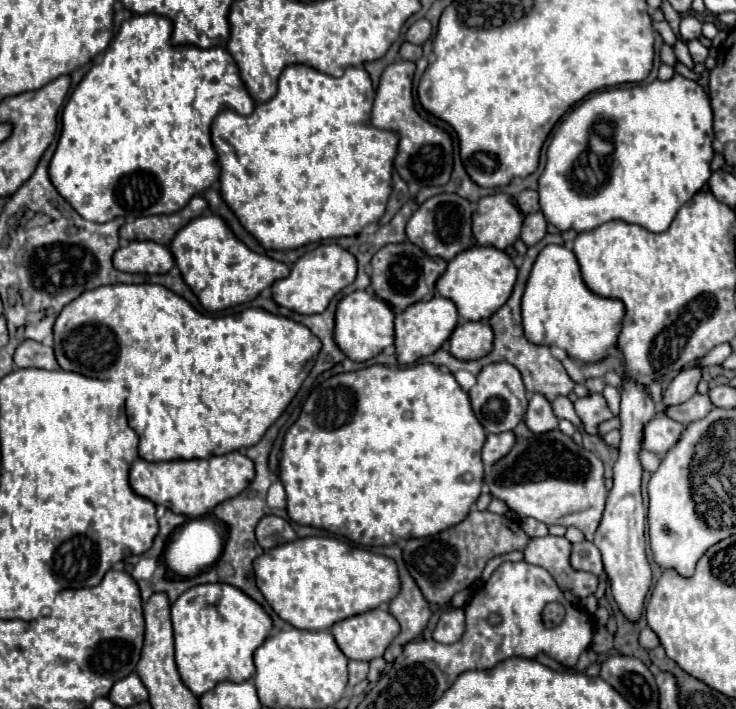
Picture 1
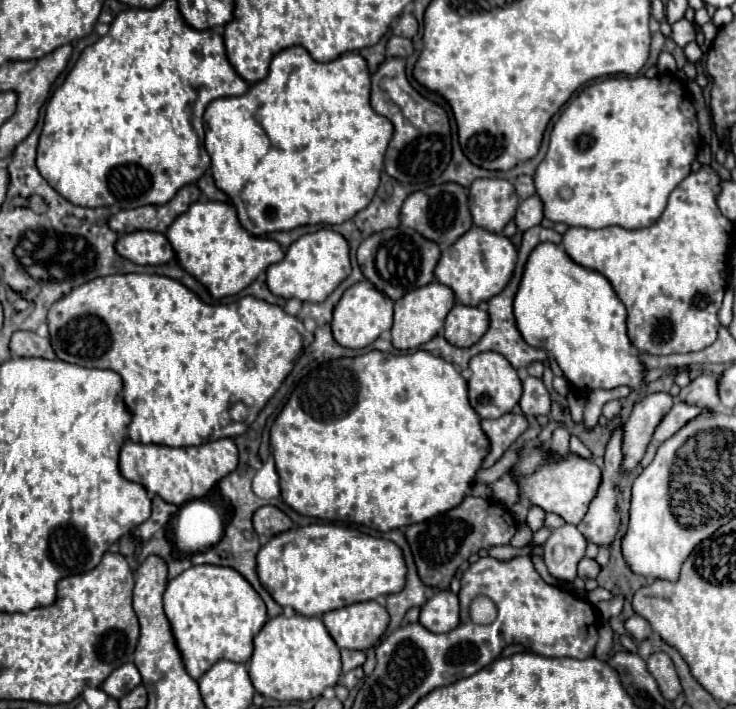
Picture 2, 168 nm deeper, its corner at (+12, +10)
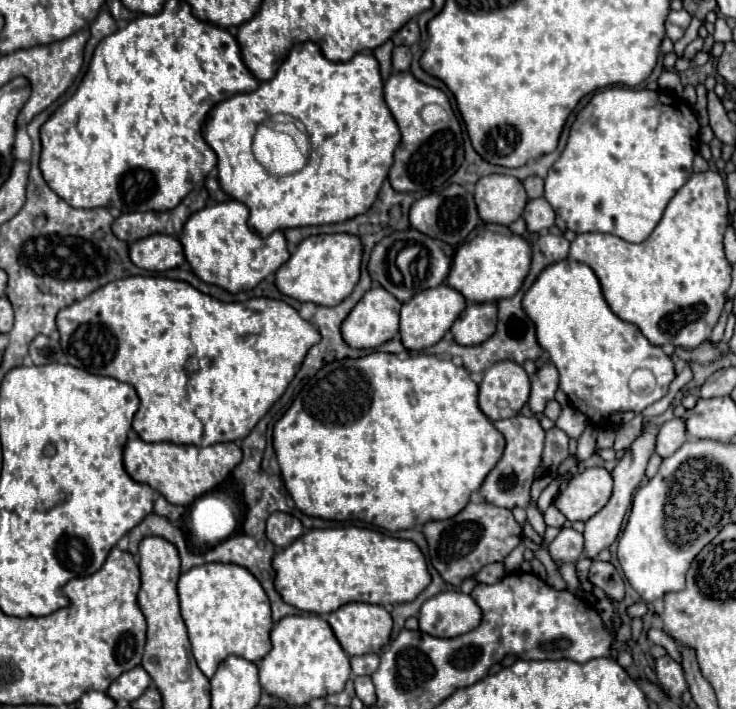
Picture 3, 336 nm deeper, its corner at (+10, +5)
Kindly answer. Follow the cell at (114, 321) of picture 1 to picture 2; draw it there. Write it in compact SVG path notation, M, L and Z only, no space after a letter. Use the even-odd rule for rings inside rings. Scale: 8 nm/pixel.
M116 274L116 276L104 276L104 278L90 280L52 304L52 308L48 310L48 328L50 328L52 348L60 360L78 364L84 368L108 368L122 376L122 380L124 380L122 396L124 396L128 410L132 412L132 422L128 426L130 440L142 442L142 444L162 444L162 446L200 446L204 442L212 442L212 440L220 440L220 438L236 438L236 436L244 434L248 430L248 426L256 420L258 412L266 406L266 402L280 388L284 378L290 374L298 354L314 338L304 328L300 318L286 314L276 304L268 304L254 296L244 296L238 302L212 306L212 304L202 302L192 290L188 290L178 280L168 278L168 276L158 276L158 274Z

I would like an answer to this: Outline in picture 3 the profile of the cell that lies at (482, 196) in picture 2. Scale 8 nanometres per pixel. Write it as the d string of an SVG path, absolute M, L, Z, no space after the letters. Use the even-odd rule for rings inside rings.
M488 175L476 183L476 207L484 223L510 225L526 207L526 191L516 177Z

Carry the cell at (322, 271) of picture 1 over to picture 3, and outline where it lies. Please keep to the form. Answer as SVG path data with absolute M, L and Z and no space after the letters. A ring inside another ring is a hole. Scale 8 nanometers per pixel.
M348 233L322 235L304 239L292 257L276 271L276 287L282 295L298 301L310 301L314 305L334 307L348 297L360 279L362 245L360 239Z

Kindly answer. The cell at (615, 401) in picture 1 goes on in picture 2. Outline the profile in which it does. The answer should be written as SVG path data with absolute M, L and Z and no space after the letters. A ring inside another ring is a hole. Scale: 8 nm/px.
M620 386L616 390L592 390L592 394L588 394L586 406L584 406L584 428L594 430L598 424L598 418L602 414L602 406L608 400L624 400L624 398L628 398L628 394L630 394L630 390L626 386Z

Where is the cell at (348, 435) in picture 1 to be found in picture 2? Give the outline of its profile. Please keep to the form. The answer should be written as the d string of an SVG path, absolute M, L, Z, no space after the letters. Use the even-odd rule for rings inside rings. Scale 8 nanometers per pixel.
M372 350L354 358L338 358L338 360L324 362L314 374L300 380L292 396L288 398L286 406L282 408L282 412L278 414L278 418L270 428L270 446L272 446L272 456L276 460L276 470L280 476L282 500L292 510L296 510L298 514L322 518L328 522L358 524L358 526L374 528L378 532L388 532L400 526L424 522L436 514L444 514L456 508L468 494L476 472L482 466L482 460L488 456L490 440L480 426L480 416L474 412L474 408L468 402L468 382L462 378L462 374L456 370L452 362L440 356L434 356L426 350L418 350L414 354L400 354L400 356Z

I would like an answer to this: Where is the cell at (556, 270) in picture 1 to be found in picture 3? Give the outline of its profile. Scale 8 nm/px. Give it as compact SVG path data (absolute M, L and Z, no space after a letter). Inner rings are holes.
M562 259L558 263L548 265L538 275L534 285L526 291L526 295L522 299L522 307L524 307L526 315L530 315L534 327L536 327L538 345L550 353L550 359L560 373L560 389L568 395L570 405L576 407L578 411L582 411L588 417L588 421L592 421L594 425L606 423L608 415L614 411L642 413L648 405L652 405L654 401L658 401L666 395L668 385L674 379L674 365L672 365L670 357L664 355L660 347L650 345L650 341L642 335L642 331L634 323L628 323L612 313L612 309L608 307L608 303L604 299L600 281L588 265L570 261L570 259ZM640 367L646 367L656 375L656 389L650 395L636 395L628 387L628 379L630 379L632 371L640 369Z

